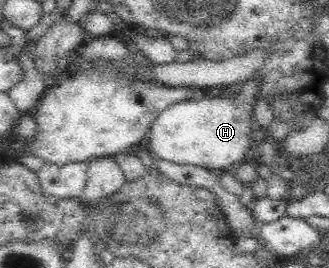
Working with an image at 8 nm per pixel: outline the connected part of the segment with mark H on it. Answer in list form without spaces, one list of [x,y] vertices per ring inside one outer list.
[[[248,82],[243,84],[243,90],[237,92],[237,96],[213,96],[213,94],[207,94],[203,100],[189,100],[185,99],[184,101],[179,102],[179,104],[173,104],[169,108],[162,111],[162,113],[154,120],[149,135],[146,138],[146,141],[149,143],[150,150],[155,152],[156,156],[160,160],[165,160],[171,164],[179,164],[180,166],[197,166],[198,168],[205,168],[206,170],[213,171],[216,173],[222,173],[223,171],[232,170],[234,167],[241,164],[245,161],[245,154],[249,152],[249,146],[251,146],[251,132],[256,132],[256,130],[251,130],[251,108],[253,108],[253,102],[255,102],[255,95],[257,90],[253,90],[253,86],[249,86]]]

